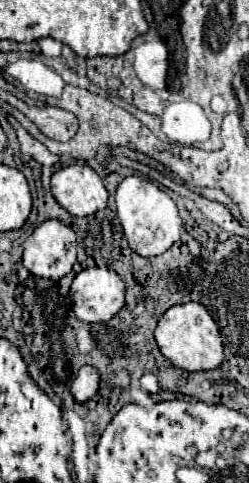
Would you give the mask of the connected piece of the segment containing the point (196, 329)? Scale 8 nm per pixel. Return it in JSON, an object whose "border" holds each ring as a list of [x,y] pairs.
{"border":[[[183,303],[173,305],[159,319],[155,329],[155,341],[161,353],[179,369],[185,371],[209,371],[217,369],[223,361],[223,343],[219,335],[219,327],[209,315],[209,311],[199,303]]]}

